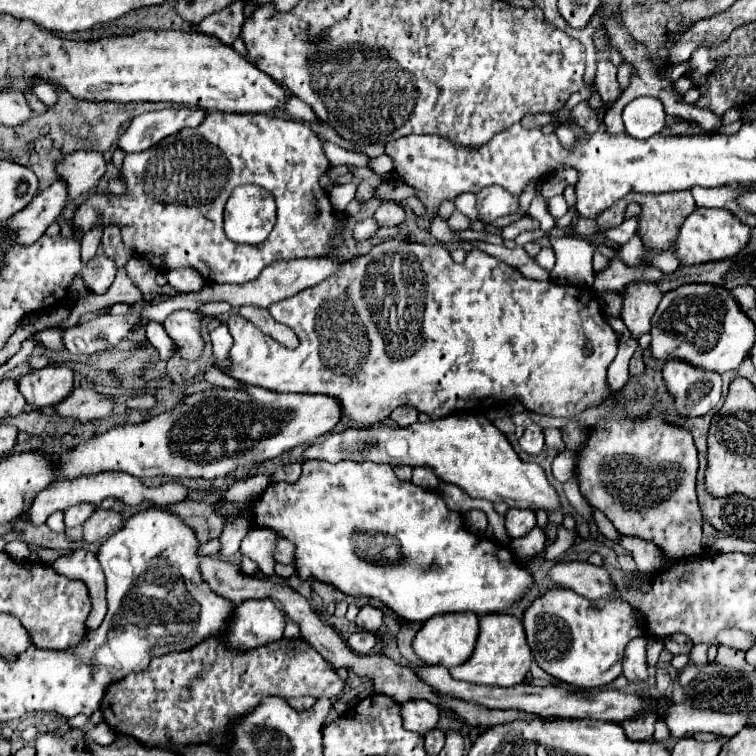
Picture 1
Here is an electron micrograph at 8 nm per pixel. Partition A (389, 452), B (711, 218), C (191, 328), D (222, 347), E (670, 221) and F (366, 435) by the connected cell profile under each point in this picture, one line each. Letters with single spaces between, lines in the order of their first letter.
A F
B
C
D
E

